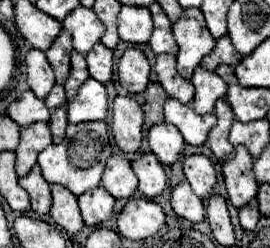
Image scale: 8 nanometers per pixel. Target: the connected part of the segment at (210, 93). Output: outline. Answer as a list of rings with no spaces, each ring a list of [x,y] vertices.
[[[198,67],[194,71],[194,77],[190,81],[196,87],[192,109],[196,113],[200,113],[200,115],[212,113],[214,111],[214,103],[226,95],[228,85],[214,71],[206,71],[202,67]]]

